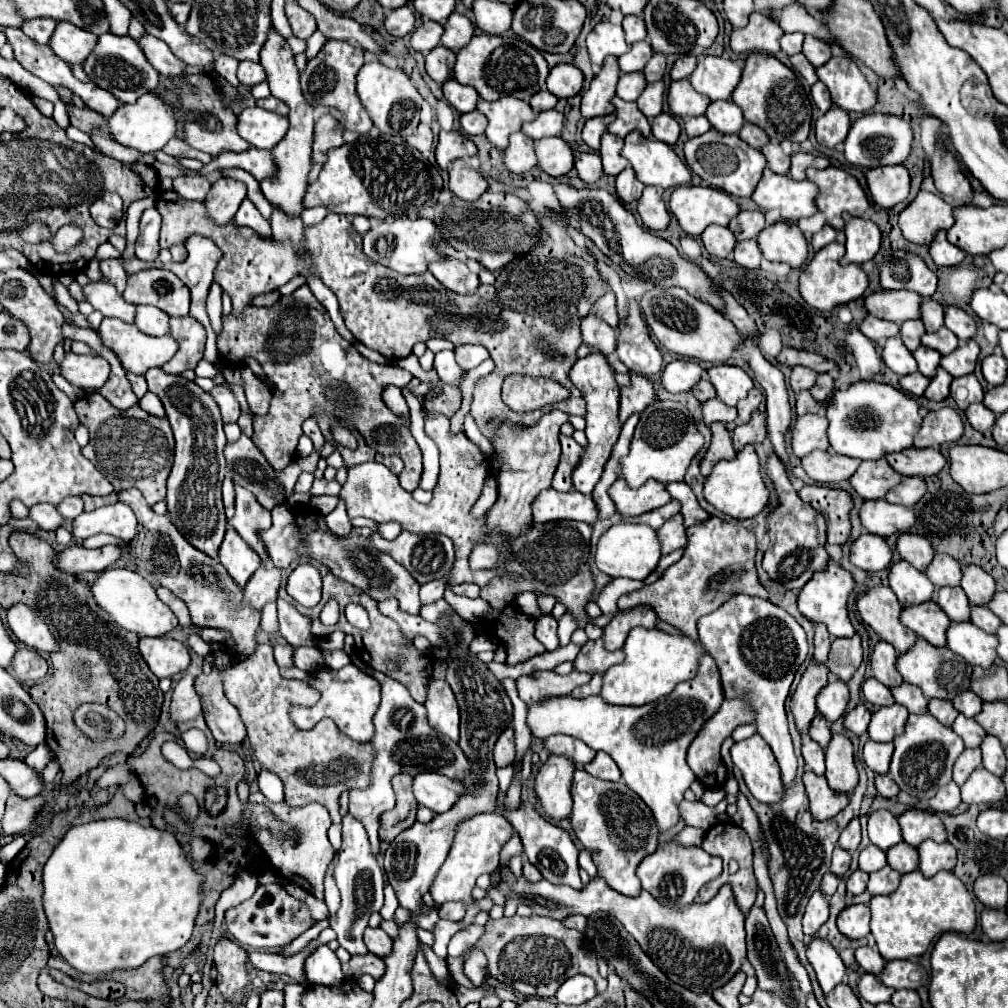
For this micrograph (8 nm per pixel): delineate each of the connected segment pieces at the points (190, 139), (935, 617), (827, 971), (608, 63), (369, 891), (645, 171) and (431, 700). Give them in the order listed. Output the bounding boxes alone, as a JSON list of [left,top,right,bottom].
[[179,74,249,156],[901,602,951,646],[807,938,845,994],[581,56,621,118],[331,816,385,956],[621,130,691,188],[425,680,460,742]]

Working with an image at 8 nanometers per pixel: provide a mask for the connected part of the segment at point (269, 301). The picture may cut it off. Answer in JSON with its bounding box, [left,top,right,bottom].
[253,290,280,306]

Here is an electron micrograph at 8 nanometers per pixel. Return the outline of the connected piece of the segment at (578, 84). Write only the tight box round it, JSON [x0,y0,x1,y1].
[547,64,583,98]

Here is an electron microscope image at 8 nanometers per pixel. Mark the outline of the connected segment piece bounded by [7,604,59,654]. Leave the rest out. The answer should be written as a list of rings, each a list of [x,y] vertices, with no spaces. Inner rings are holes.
[[[15,604],[7,610],[7,624],[15,638],[37,652],[59,652],[59,644],[55,636],[49,632],[43,618],[35,616],[35,612],[25,604]]]

